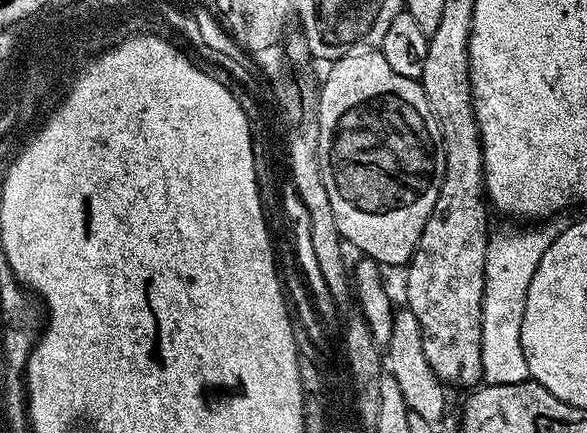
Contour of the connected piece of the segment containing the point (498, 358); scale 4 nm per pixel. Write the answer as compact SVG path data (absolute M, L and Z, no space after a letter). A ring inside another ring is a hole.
M552 216L539 224L528 224L525 230L515 230L508 226L505 230L491 231L486 248L486 268L484 269L484 295L482 296L482 372L487 384L518 384L529 381L526 356L522 352L522 316L526 312L526 296L530 280L550 244L564 231L566 222L563 217Z

